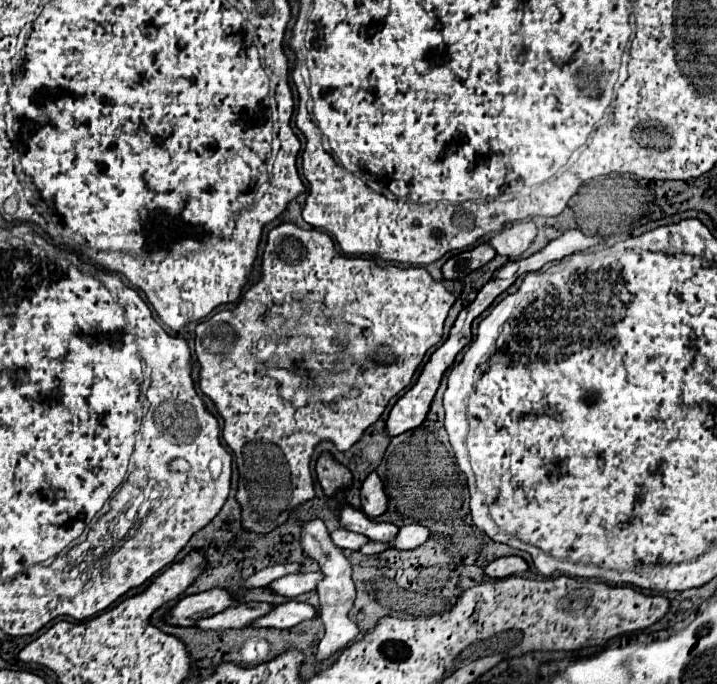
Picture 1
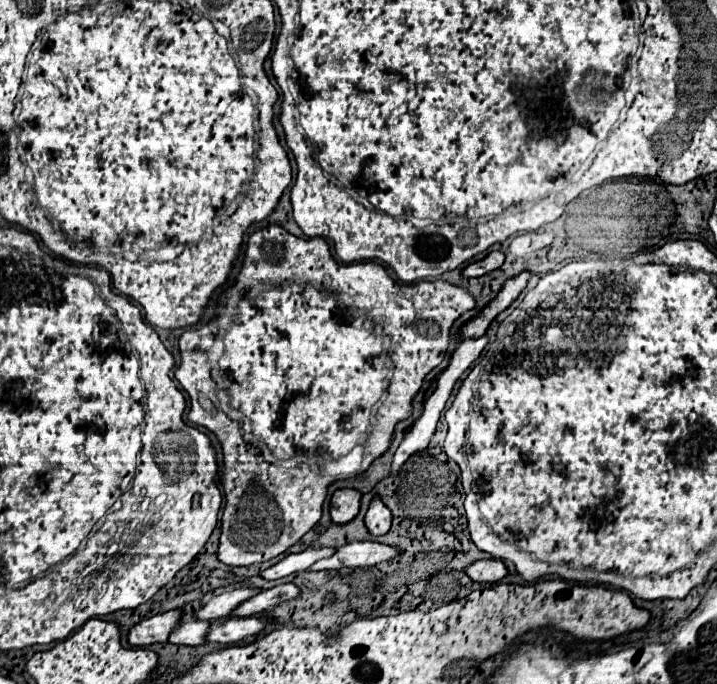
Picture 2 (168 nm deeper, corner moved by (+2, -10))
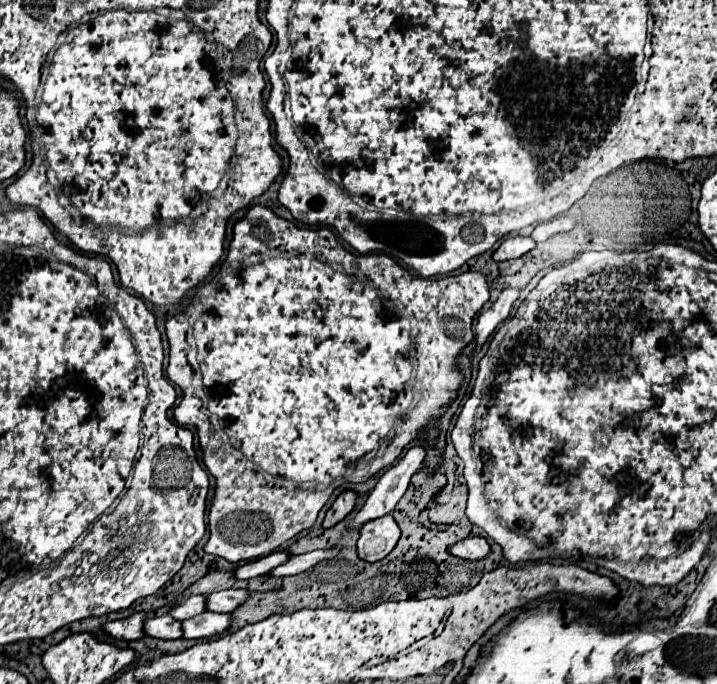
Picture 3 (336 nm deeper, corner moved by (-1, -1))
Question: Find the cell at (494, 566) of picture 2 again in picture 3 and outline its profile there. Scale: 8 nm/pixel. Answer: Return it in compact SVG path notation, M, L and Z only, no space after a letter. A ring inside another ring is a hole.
M466 537L454 545L448 547L448 551L454 555L454 557L460 557L460 559L470 559L470 561L476 561L476 559L482 559L488 555L490 547L486 543L484 537Z

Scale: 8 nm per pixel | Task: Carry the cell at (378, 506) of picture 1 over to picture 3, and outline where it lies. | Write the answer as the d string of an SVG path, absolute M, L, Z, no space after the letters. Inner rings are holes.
M390 515L374 519L360 529L360 537L356 543L358 557L366 563L376 563L384 559L400 539L400 529Z

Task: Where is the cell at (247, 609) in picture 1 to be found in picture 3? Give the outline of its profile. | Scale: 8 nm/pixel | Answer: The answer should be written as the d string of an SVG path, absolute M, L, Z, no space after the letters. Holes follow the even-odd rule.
M170 615L146 617L144 635L154 639L178 639L182 637L182 623L174 621Z

